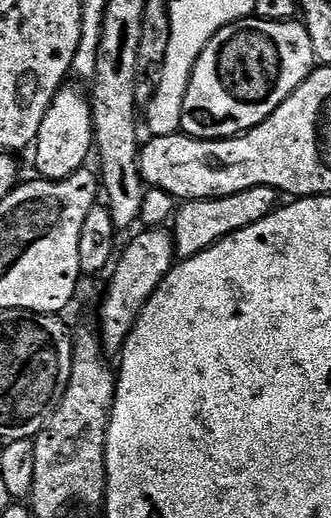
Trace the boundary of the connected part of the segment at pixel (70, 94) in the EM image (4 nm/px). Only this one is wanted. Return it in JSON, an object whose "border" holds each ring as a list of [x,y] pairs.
{"border":[[[64,84],[55,93],[55,99],[45,112],[45,120],[41,120],[41,128],[33,143],[35,150],[35,171],[40,178],[48,178],[56,182],[67,178],[73,172],[84,169],[88,165],[87,157],[92,157],[95,145],[91,104],[86,93],[74,90],[71,84]]]}

